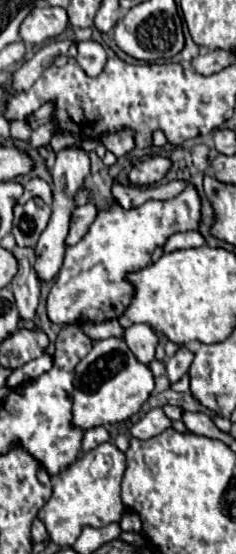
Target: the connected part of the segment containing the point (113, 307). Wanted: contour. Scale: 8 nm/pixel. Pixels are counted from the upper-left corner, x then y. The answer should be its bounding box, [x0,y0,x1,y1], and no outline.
[47,184,201,326]

